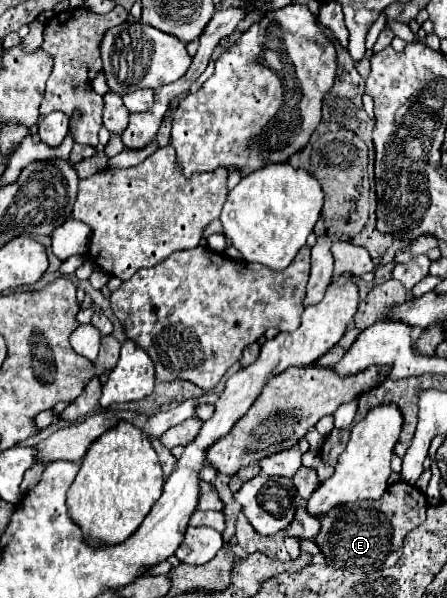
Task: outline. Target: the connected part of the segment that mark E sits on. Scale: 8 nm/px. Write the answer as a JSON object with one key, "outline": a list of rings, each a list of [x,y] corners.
{"outline":[[[403,480],[391,484],[391,488],[379,500],[359,500],[331,508],[317,520],[321,524],[315,544],[325,556],[331,568],[349,572],[377,572],[393,566],[401,558],[401,544],[409,530],[425,522],[427,496],[417,486]]]}

